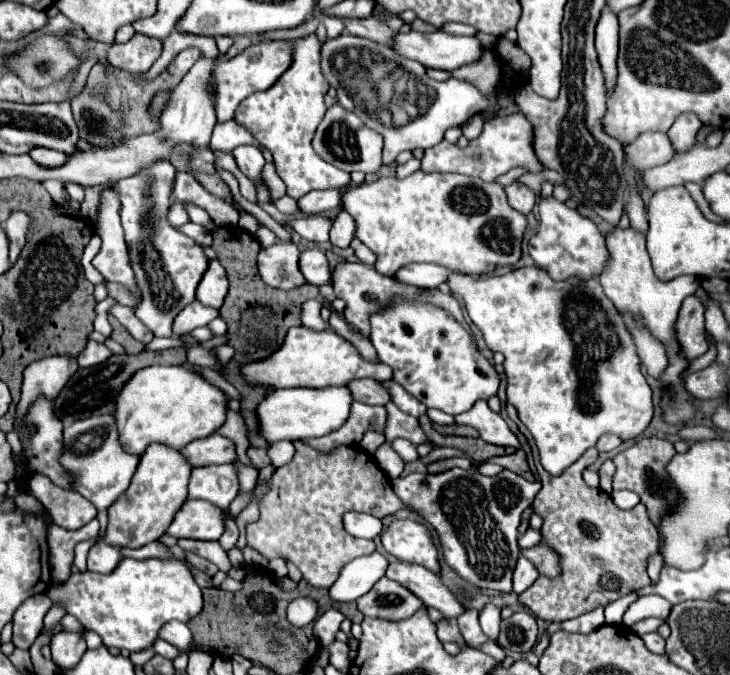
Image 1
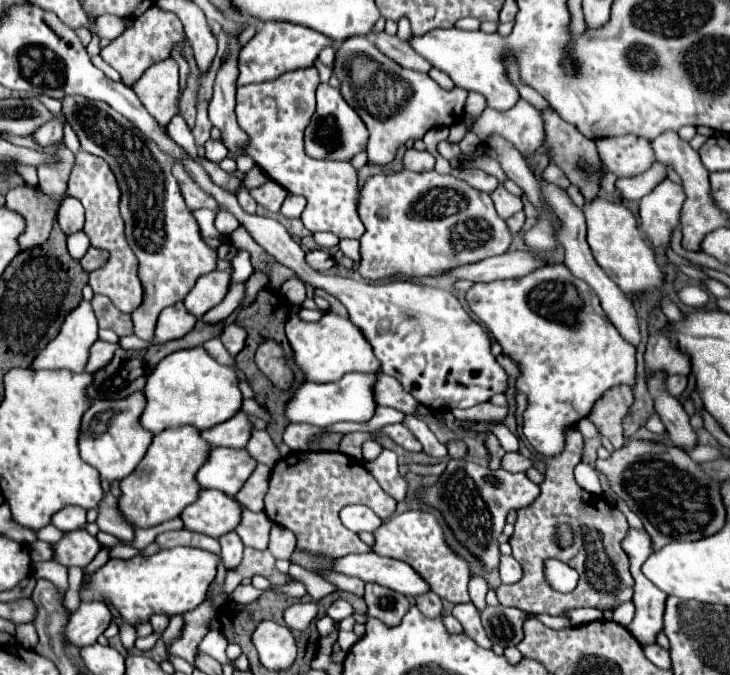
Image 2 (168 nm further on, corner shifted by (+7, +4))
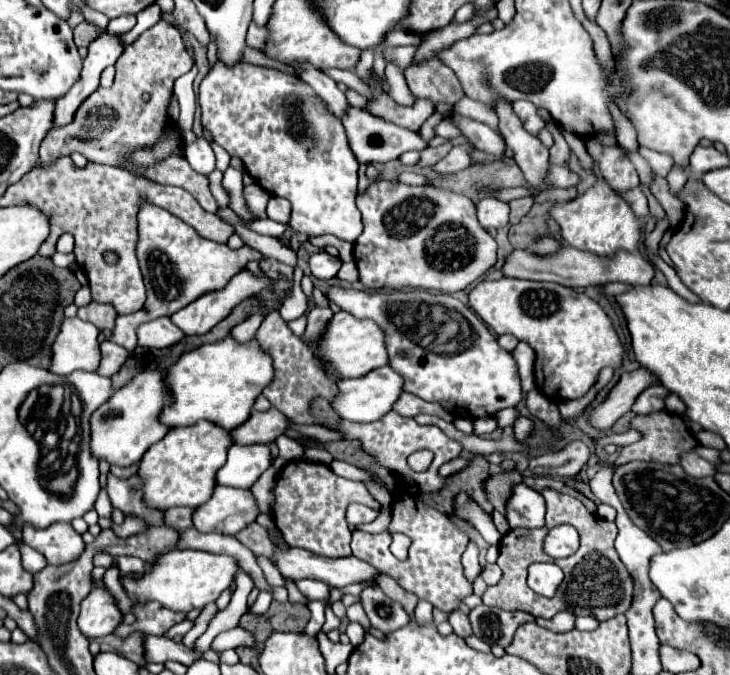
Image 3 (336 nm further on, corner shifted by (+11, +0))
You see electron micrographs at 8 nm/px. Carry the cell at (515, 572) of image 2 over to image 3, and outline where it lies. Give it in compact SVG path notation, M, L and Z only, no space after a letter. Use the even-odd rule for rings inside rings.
M487 564L481 572L481 578L489 584L489 586L495 586L499 580L501 580L501 568L497 564Z

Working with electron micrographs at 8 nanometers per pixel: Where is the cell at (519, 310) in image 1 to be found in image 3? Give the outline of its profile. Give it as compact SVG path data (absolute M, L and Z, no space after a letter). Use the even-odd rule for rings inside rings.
M501 278L495 282L483 280L469 292L469 306L479 314L479 318L497 334L511 334L517 340L527 342L535 352L535 384L537 388L549 396L555 404L565 400L577 400L589 392L589 388L597 382L599 372L603 368L619 368L623 364L623 346L621 340L605 314L605 310L591 300L589 296L555 284L555 282L531 282L531 280L515 280Z

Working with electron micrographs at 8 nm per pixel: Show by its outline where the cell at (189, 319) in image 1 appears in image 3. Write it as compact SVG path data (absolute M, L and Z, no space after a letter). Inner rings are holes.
M161 316L151 320L149 324L141 324L137 336L139 336L139 346L145 348L167 348L185 338L183 330L177 328L169 316Z

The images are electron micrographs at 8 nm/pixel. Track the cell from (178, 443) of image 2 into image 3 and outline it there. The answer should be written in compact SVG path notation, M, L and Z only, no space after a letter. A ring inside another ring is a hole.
M201 420L193 426L171 428L143 454L139 462L137 476L143 488L143 502L161 512L167 512L175 506L201 506L209 500L215 488L215 472L225 464L229 446L229 432L207 420Z

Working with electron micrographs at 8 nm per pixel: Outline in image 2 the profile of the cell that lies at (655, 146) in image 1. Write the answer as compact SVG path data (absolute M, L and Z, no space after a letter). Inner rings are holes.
M637 136L599 138L595 140L601 162L619 178L631 178L643 174L653 162L651 142Z

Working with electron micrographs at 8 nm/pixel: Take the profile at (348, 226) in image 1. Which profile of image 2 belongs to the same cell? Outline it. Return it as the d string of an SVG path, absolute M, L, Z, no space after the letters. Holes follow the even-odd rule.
M303 68L281 74L271 82L239 86L235 114L239 128L249 136L245 154L287 192L305 196L307 208L301 214L301 222L309 232L333 232L339 238L361 238L365 226L357 214L357 170L349 160L315 160L305 154L303 132L315 110L317 84L317 68Z

